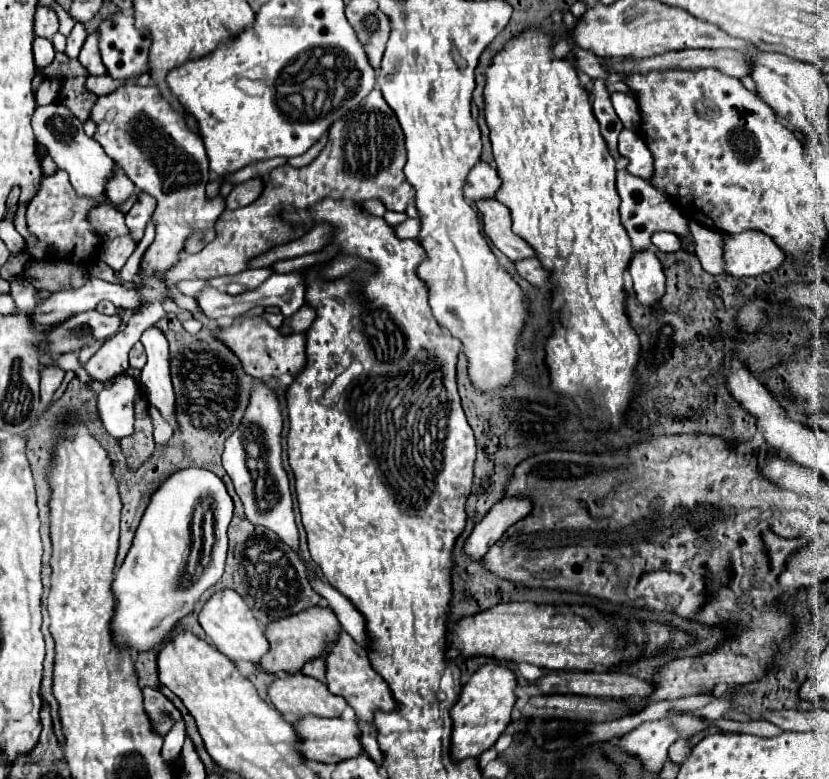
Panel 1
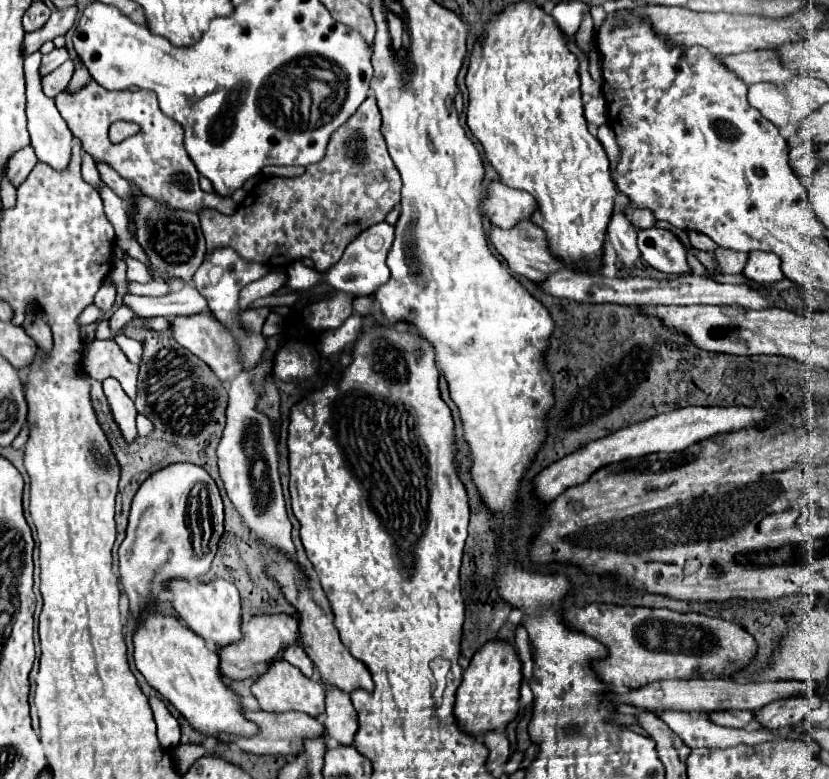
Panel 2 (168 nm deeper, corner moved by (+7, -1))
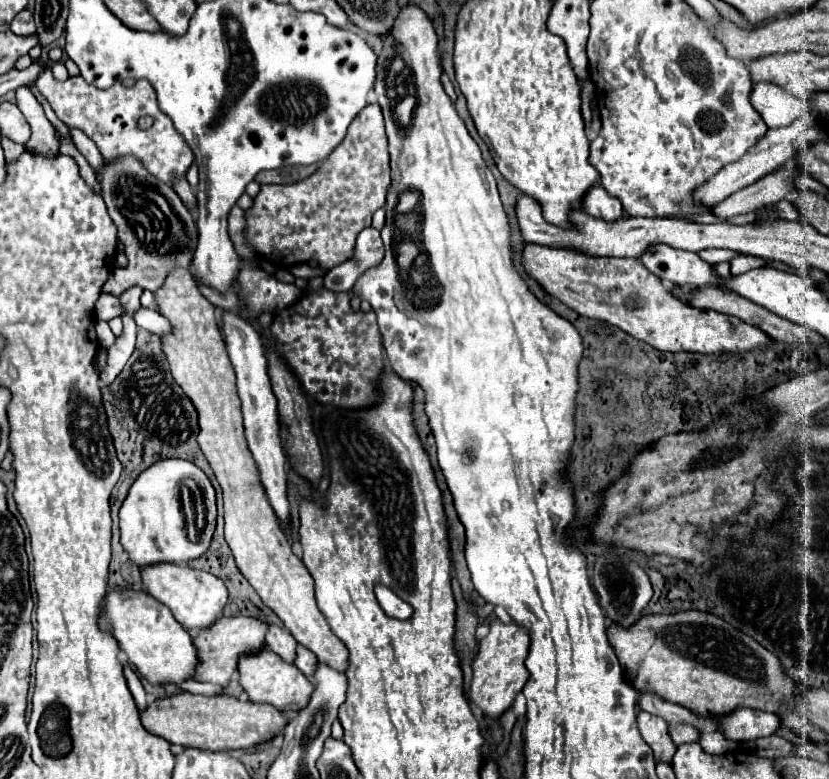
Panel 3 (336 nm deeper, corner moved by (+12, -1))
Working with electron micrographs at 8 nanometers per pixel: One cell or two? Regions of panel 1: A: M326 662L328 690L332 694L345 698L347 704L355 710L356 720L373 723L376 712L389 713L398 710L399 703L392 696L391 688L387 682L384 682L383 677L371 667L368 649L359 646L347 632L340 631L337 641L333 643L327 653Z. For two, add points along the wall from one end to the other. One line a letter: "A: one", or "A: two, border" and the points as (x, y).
A: one

